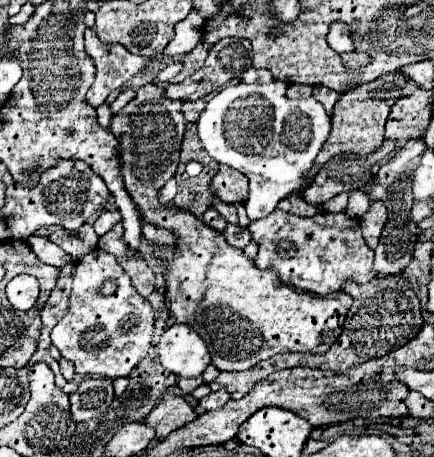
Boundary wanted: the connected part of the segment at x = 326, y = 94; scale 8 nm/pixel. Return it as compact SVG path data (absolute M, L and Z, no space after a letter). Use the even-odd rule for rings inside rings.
M316 85L316 87L314 87L314 99L318 99L318 101L326 107L328 115L332 113L332 107L334 107L334 103L338 101L338 97L340 97L340 93L336 93L336 91L332 91L332 89L326 89L326 87L322 87L322 85Z

